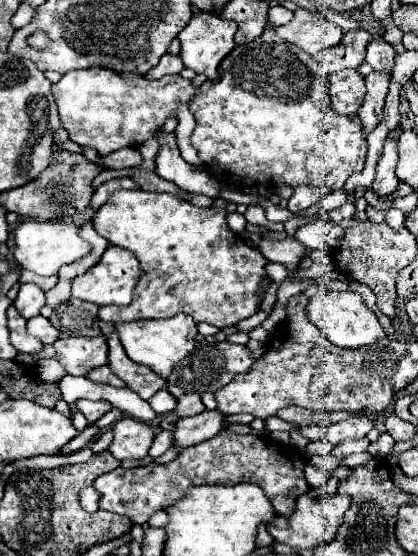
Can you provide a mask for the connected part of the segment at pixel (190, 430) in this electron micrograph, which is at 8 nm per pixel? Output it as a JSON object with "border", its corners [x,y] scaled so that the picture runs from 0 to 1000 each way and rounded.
{"border":[[[490,737],[471,748],[452,748],[443,755],[423,759],[419,773],[419,802],[452,806],[467,799],[481,799],[510,784],[519,784],[538,770],[538,745],[524,737]]]}

